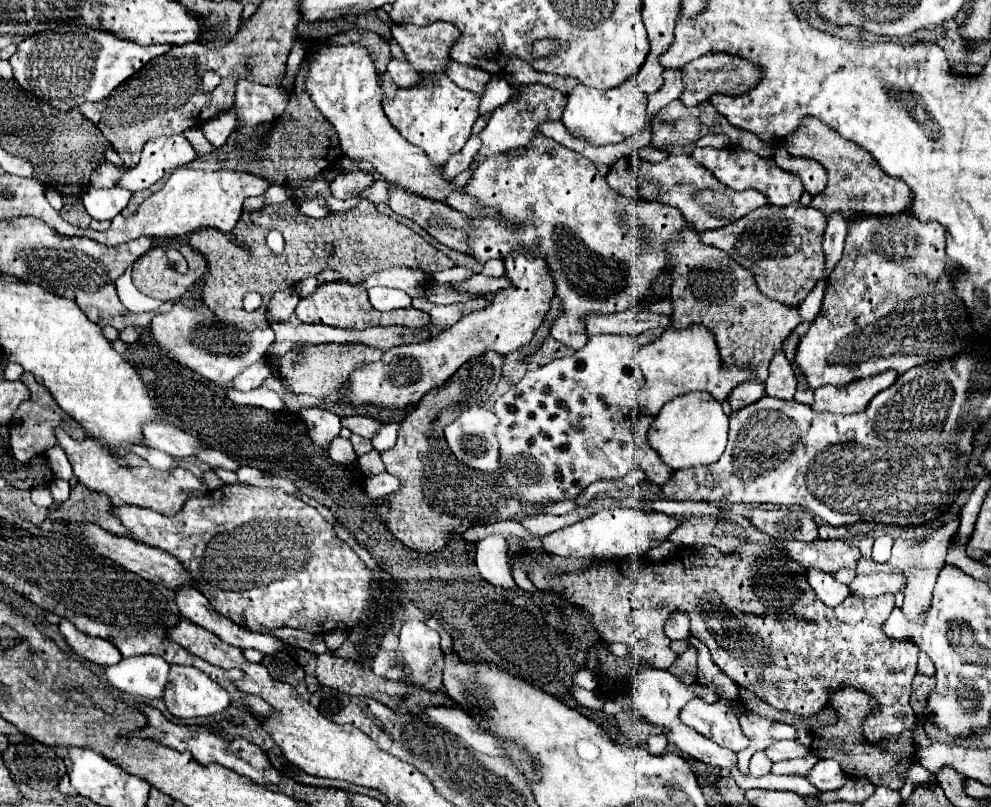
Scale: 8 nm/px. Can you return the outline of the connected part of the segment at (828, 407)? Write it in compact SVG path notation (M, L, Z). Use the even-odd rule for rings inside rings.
M882 372L880 376L868 376L866 380L856 380L856 384L848 384L848 388L832 388L822 386L814 392L816 400L812 404L814 410L832 412L832 414L854 414L866 408L866 404L874 398L874 394L882 392L896 380L894 372Z

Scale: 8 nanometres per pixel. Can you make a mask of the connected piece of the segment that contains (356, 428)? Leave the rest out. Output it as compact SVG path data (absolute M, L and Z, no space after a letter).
M346 416L342 420L342 426L352 430L354 434L358 436L364 436L364 438L370 438L370 436L376 436L376 432L384 426L378 418L374 420L372 416Z

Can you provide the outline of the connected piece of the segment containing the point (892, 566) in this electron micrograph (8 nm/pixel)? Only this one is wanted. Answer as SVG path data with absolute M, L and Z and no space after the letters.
M952 516L942 528L938 528L936 532L932 532L926 540L922 542L914 542L914 540L896 540L894 548L892 548L892 558L886 562L890 572L904 572L904 576L908 578L908 584L904 588L904 604L902 604L902 612L908 620L920 616L922 612L928 610L930 600L932 600L932 590L934 590L934 582L936 576L940 572L940 568L946 564L946 548L948 548L948 540L952 538L952 532L958 530L958 518Z

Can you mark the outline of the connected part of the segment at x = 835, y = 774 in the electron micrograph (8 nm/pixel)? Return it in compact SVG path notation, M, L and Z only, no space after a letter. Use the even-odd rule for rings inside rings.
M818 760L818 764L806 774L806 780L814 784L818 790L836 790L842 788L848 780L844 770L834 760Z

